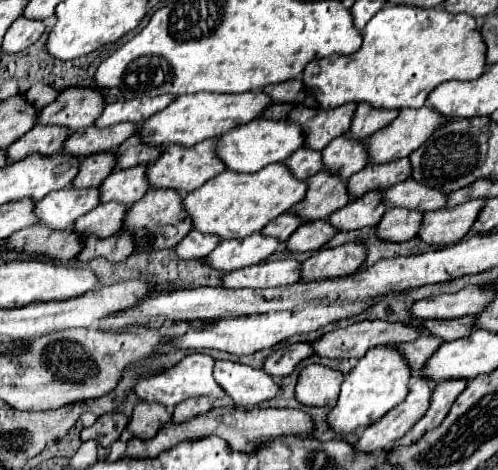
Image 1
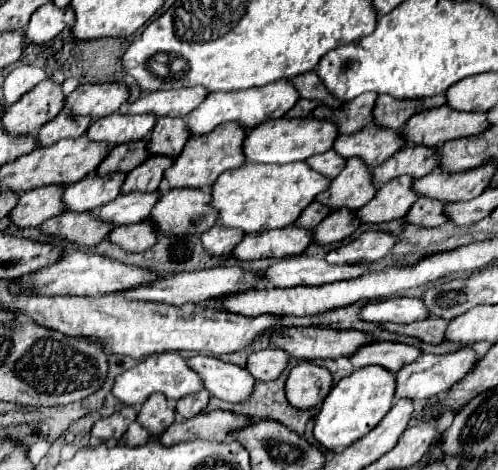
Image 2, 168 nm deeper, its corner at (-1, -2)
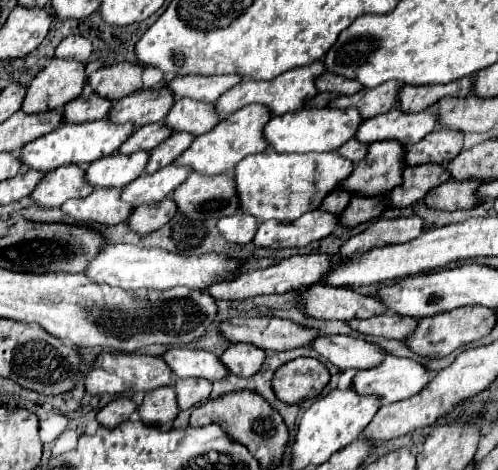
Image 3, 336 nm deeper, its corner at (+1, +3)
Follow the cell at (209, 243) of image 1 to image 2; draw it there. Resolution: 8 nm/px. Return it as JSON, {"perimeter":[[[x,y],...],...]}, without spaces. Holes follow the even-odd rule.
{"perimeter":[[[215,224],[213,228],[209,228],[207,232],[201,234],[201,244],[213,256],[223,256],[223,254],[229,254],[243,236],[245,234],[239,232],[237,228],[227,228],[223,224]]]}

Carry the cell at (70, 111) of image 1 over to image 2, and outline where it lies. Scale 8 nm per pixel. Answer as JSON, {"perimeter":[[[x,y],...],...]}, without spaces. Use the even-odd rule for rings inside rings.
{"perimeter":[[[83,84],[65,96],[65,110],[69,116],[89,116],[95,120],[117,112],[125,102],[125,84]]]}

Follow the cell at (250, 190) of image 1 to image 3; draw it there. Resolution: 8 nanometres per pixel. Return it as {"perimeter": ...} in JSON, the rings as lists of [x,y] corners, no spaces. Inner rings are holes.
{"perimeter":[[[265,151],[245,157],[235,167],[237,191],[241,209],[259,221],[279,219],[293,221],[303,213],[313,211],[321,205],[325,195],[341,185],[351,173],[355,165],[351,159],[333,153],[281,153]]]}

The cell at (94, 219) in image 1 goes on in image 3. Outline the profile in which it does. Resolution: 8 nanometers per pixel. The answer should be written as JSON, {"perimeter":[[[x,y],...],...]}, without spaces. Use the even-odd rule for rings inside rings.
{"perimeter":[[[169,165],[153,175],[141,175],[123,189],[123,201],[135,207],[141,203],[161,201],[163,197],[169,197],[189,177],[189,173],[191,167]]]}

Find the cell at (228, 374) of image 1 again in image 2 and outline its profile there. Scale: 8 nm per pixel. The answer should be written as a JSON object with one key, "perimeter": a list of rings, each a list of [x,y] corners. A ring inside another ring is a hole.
{"perimeter":[[[191,356],[187,364],[199,372],[205,388],[227,402],[245,402],[251,398],[255,388],[255,378],[231,362],[223,362],[215,356]]]}

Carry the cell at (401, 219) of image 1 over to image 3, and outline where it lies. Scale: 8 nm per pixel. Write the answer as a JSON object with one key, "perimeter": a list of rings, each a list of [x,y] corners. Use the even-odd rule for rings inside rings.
{"perimeter":[[[449,179],[425,195],[425,205],[441,211],[473,209],[477,207],[477,203],[473,203],[473,191],[477,191],[479,185],[481,185],[479,179],[465,179],[465,181]]]}

